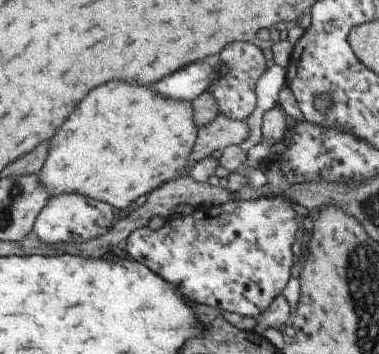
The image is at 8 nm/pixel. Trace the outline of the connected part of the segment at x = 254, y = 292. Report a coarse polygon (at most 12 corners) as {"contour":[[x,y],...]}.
{"contour":[[283,196],[126,238],[189,300],[258,318],[298,262]]}

